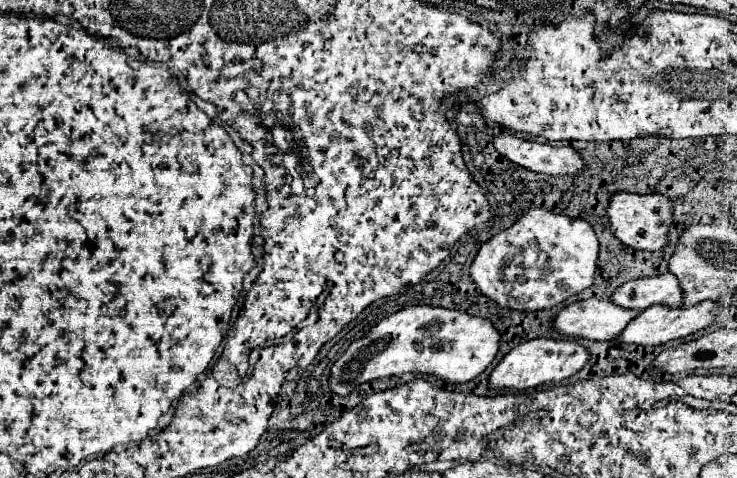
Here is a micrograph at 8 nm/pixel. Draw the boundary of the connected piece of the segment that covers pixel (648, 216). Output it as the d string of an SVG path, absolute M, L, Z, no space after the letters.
M616 193L608 207L610 229L612 233L632 249L660 251L668 245L668 229L672 225L672 201L664 195L634 195L634 193Z

